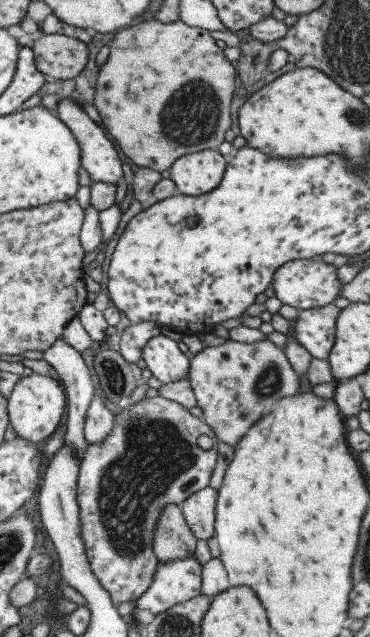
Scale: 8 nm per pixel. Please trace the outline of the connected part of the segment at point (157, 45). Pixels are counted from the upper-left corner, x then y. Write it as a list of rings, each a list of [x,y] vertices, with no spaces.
[[[152,18],[140,20],[134,26],[117,32],[113,35],[108,46],[108,56],[99,70],[97,70],[92,104],[98,113],[102,126],[106,128],[110,137],[116,142],[124,157],[131,160],[132,166],[146,167],[160,173],[162,170],[170,168],[174,160],[178,160],[181,156],[198,153],[199,151],[216,150],[218,148],[220,143],[224,141],[224,133],[230,126],[230,99],[234,92],[234,77],[236,77],[236,73],[230,65],[230,61],[224,56],[222,49],[216,45],[211,31],[186,26],[180,20],[165,24]]]

